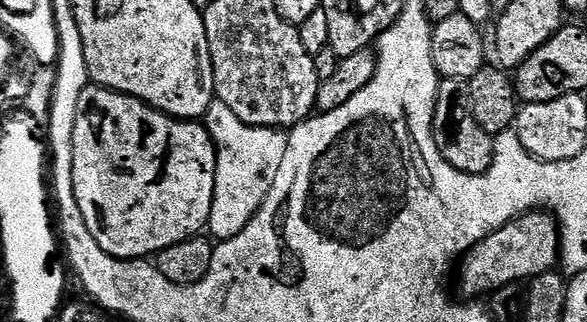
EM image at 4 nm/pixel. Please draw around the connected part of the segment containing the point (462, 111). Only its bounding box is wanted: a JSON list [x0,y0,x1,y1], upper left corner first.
[432,79,496,175]

